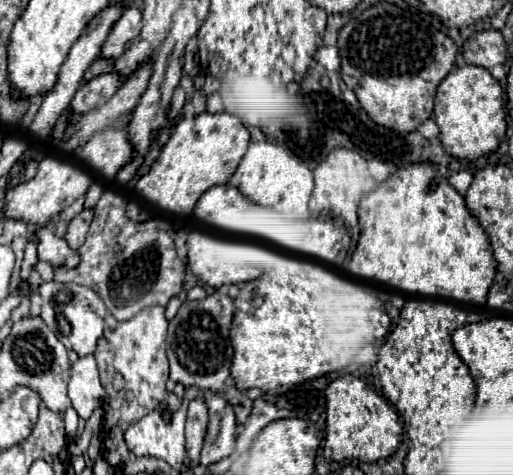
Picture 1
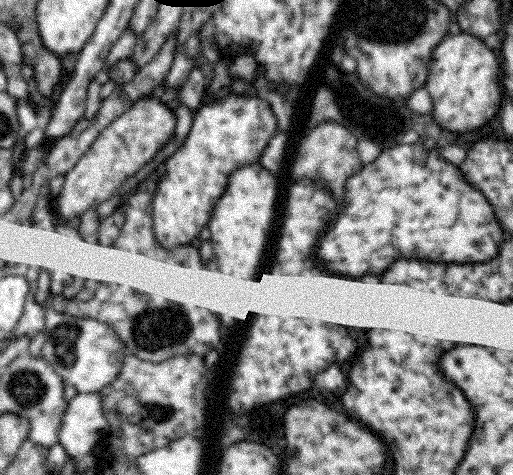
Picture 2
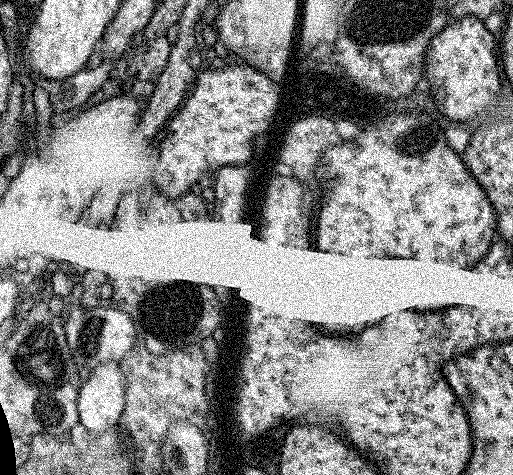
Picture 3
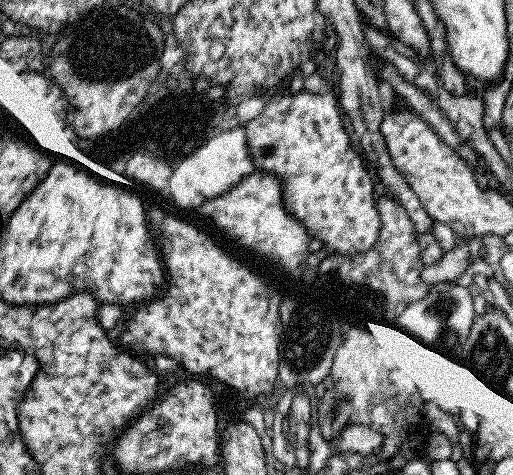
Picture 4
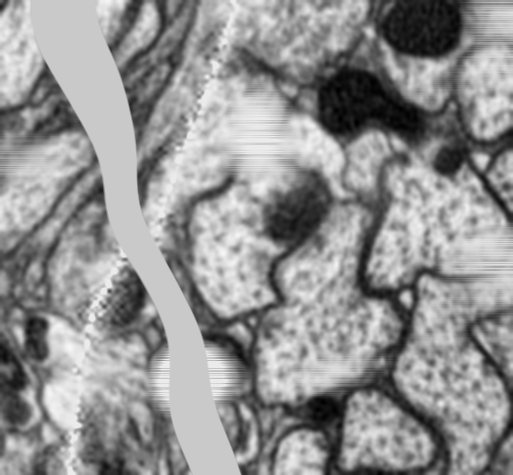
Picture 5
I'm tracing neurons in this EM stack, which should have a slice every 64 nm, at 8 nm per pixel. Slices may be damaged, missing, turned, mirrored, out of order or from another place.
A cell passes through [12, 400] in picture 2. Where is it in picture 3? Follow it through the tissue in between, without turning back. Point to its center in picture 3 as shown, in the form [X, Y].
[30, 385]

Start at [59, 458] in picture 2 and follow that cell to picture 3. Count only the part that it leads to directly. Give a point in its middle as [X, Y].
[81, 437]

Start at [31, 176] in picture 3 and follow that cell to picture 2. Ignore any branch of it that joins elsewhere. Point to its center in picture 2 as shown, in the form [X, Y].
[135, 137]

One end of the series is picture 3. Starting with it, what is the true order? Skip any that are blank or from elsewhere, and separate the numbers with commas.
3, 5, 4, 1, 2

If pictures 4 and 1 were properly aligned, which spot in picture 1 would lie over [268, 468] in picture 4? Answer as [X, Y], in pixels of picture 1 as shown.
[239, 466]

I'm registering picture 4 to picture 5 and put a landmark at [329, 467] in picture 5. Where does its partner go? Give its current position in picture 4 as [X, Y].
[223, 463]

